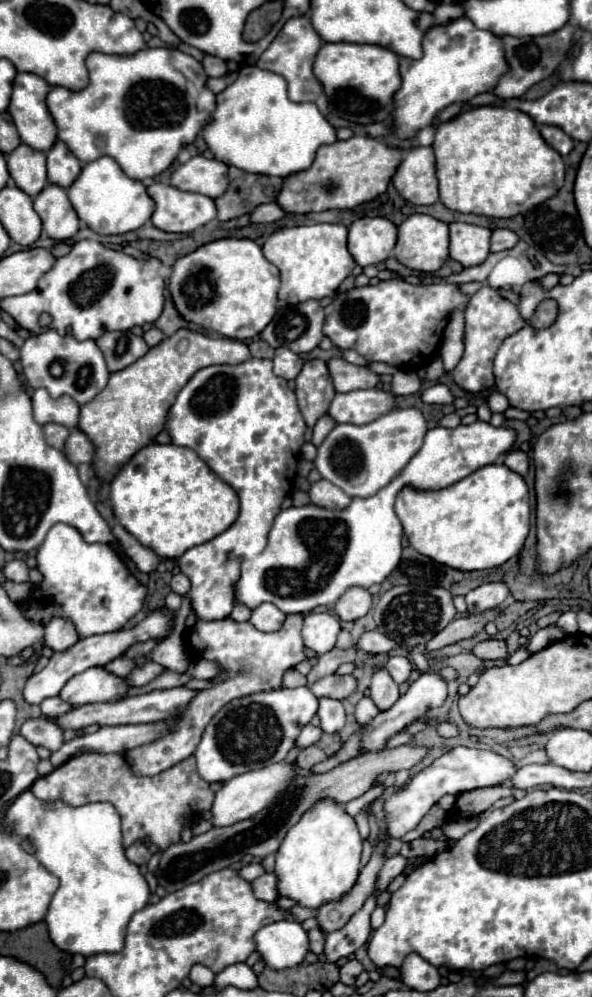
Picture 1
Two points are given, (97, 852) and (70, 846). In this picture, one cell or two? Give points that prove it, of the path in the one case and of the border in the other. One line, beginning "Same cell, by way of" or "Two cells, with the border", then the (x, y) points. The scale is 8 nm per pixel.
Same cell, by way of (78, 836)

